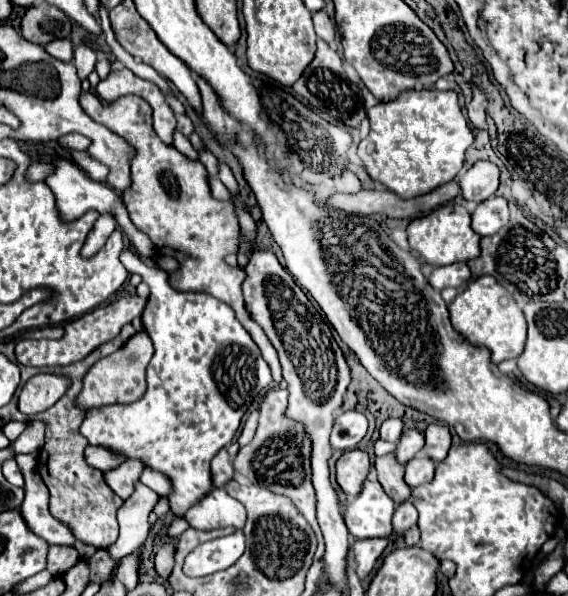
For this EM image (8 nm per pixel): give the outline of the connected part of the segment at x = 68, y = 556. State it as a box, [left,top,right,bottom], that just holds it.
[49,546,79,576]

